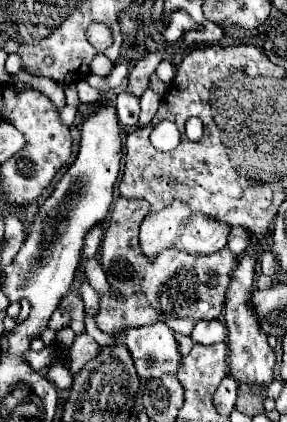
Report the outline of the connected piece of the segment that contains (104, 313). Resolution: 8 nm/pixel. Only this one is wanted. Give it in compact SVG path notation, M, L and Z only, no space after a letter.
M120 196L114 204L108 232L104 234L100 248L100 264L112 292L100 296L96 324L102 332L114 336L126 328L162 320L172 330L190 336L196 322L220 316L230 282L230 268L234 268L236 256L228 248L210 256L190 256L186 252L166 250L154 262L148 262L138 248L138 228L146 214L146 200L126 200Z

